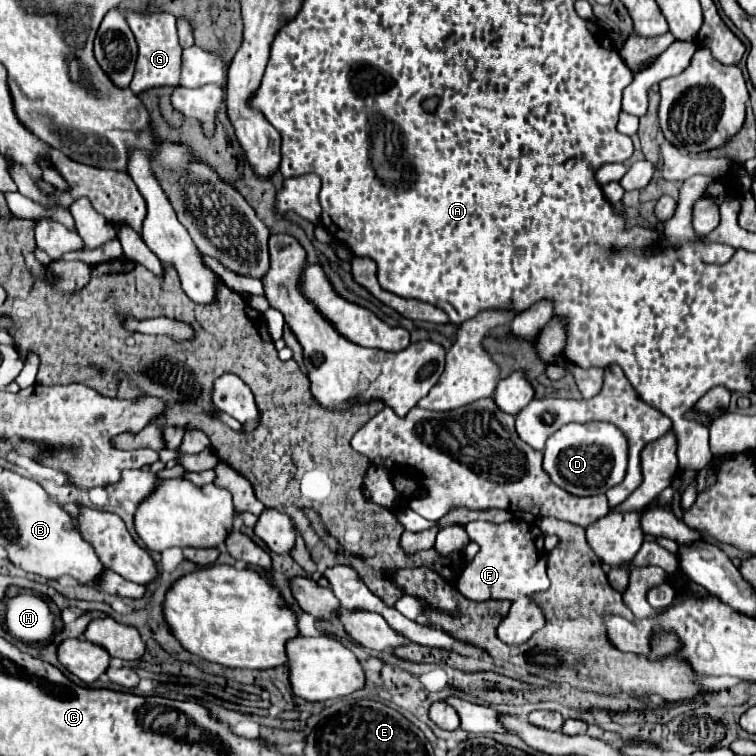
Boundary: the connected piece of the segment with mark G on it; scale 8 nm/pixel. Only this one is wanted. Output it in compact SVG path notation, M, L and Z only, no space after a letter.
M123 12L129 28L133 30L137 44L139 44L139 58L137 58L137 70L131 82L133 94L139 94L143 90L155 88L155 86L179 86L179 74L181 74L181 46L177 40L177 28L175 28L175 16L169 12L153 12L153 14L139 14L139 12Z

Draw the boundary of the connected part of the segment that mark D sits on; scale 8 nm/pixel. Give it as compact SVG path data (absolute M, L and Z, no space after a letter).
M587 422L565 424L549 440L543 452L543 470L551 482L575 496L605 494L625 478L627 470L627 438L615 424Z

